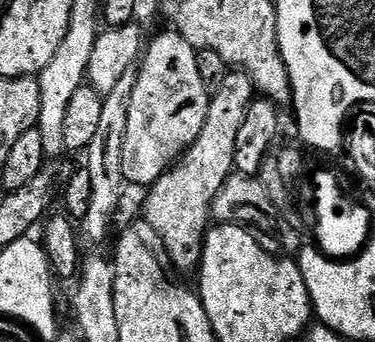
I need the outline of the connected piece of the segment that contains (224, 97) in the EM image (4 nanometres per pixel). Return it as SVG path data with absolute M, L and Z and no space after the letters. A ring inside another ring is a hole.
M241 71L227 72L224 83L213 90L208 115L198 138L158 181L149 186L147 193L150 194L146 197L149 232L162 240L160 249L165 260L182 273L193 274L201 266L202 244L212 225L210 208L220 187L224 187L230 174L235 172L236 134L244 123L244 115L248 115L248 107L255 100L256 90L250 76Z

